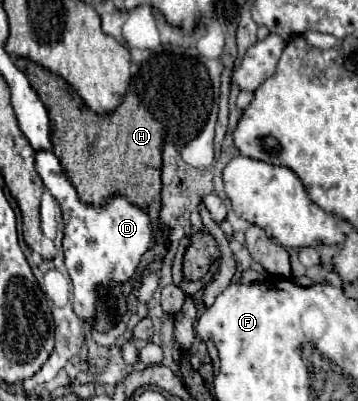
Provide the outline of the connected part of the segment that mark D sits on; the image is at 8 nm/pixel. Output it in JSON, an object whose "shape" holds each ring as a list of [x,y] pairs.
{"shape":[[[37,152],[35,168],[45,188],[59,202],[63,212],[63,222],[65,222],[63,254],[65,254],[65,266],[73,280],[73,310],[83,320],[93,318],[97,314],[97,302],[99,302],[97,288],[99,286],[115,288],[127,282],[135,274],[143,254],[157,244],[153,222],[143,208],[131,204],[121,194],[113,194],[111,198],[105,200],[105,204],[99,206],[83,204],[71,180],[67,178],[67,172],[63,170],[61,162],[53,152]]]}

